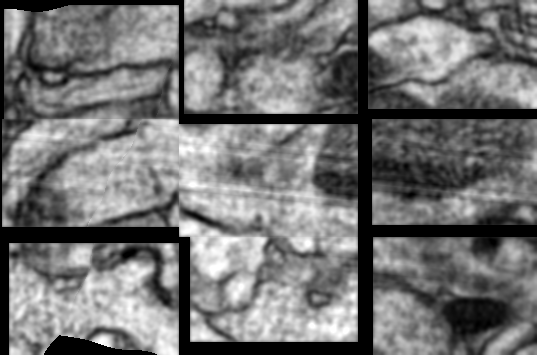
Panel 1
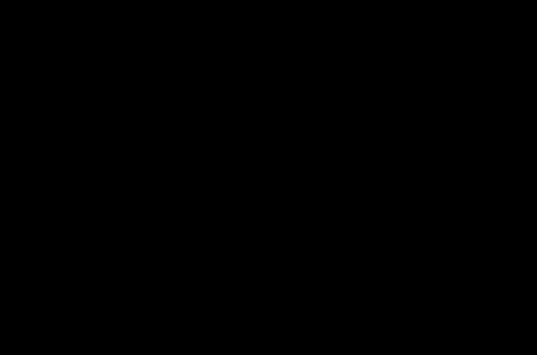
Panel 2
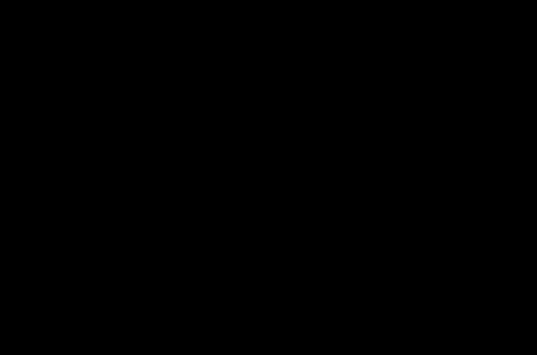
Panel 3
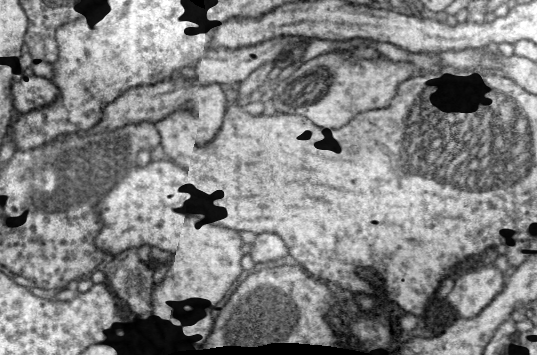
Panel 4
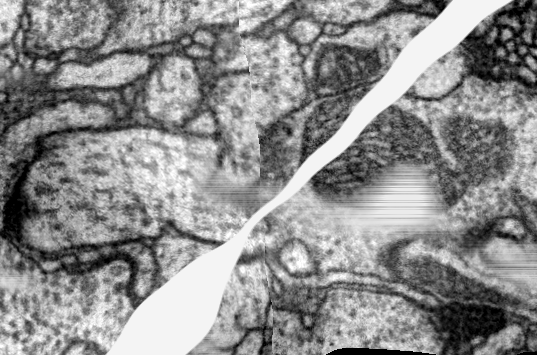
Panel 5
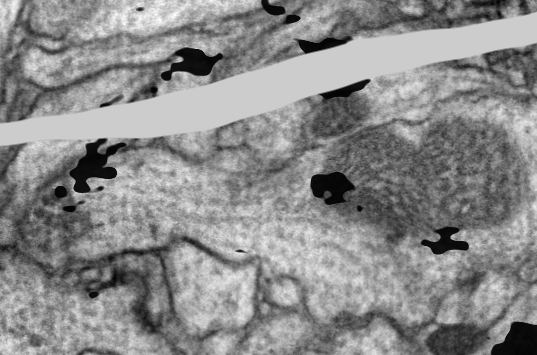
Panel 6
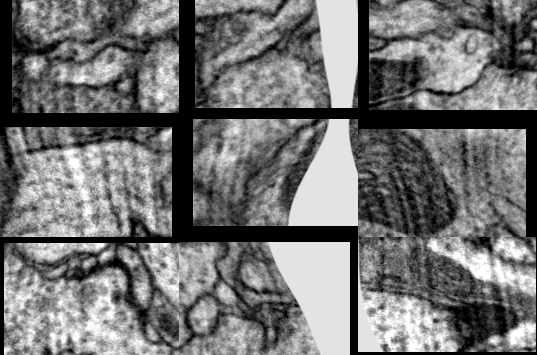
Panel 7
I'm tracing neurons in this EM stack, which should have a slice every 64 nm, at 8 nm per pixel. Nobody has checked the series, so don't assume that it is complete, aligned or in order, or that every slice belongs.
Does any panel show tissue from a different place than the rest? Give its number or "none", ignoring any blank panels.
none

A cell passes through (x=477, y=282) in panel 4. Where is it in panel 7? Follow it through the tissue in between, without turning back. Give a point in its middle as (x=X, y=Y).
(x=509, y=245)

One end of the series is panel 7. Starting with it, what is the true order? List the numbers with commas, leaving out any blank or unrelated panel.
7, 5, 1, 6, 4

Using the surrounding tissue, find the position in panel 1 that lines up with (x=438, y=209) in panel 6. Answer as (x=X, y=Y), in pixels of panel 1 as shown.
(x=454, y=164)

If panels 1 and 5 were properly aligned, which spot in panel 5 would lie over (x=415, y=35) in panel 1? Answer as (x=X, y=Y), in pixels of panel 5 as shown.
(x=389, y=31)

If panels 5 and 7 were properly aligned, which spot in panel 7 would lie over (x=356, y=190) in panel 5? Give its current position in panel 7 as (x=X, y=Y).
(x=371, y=204)

